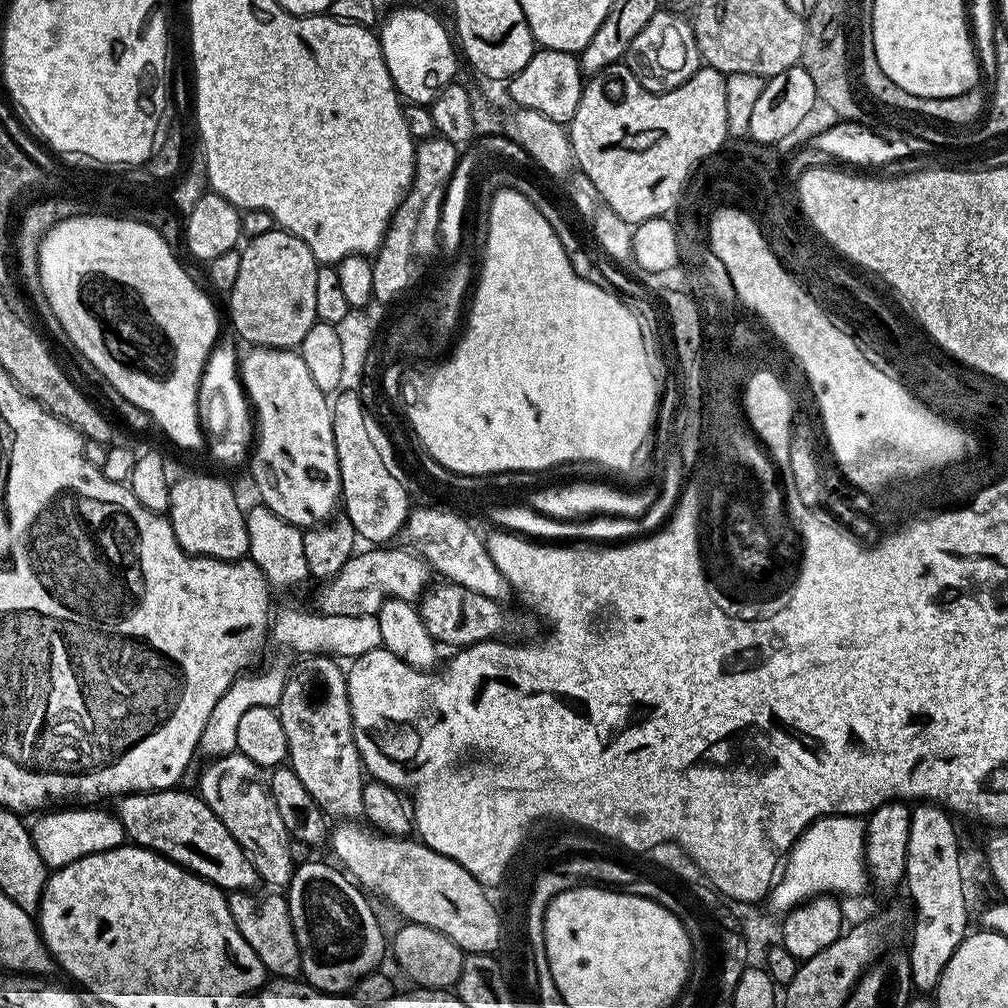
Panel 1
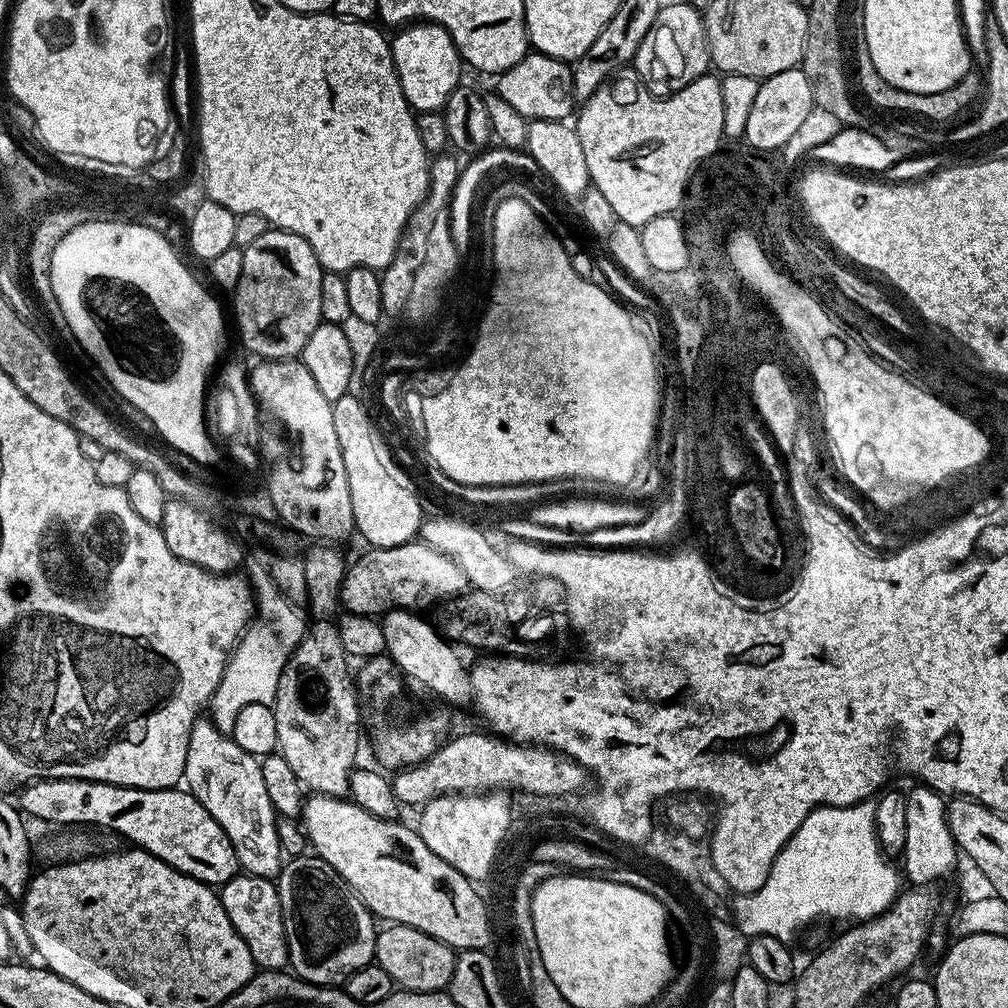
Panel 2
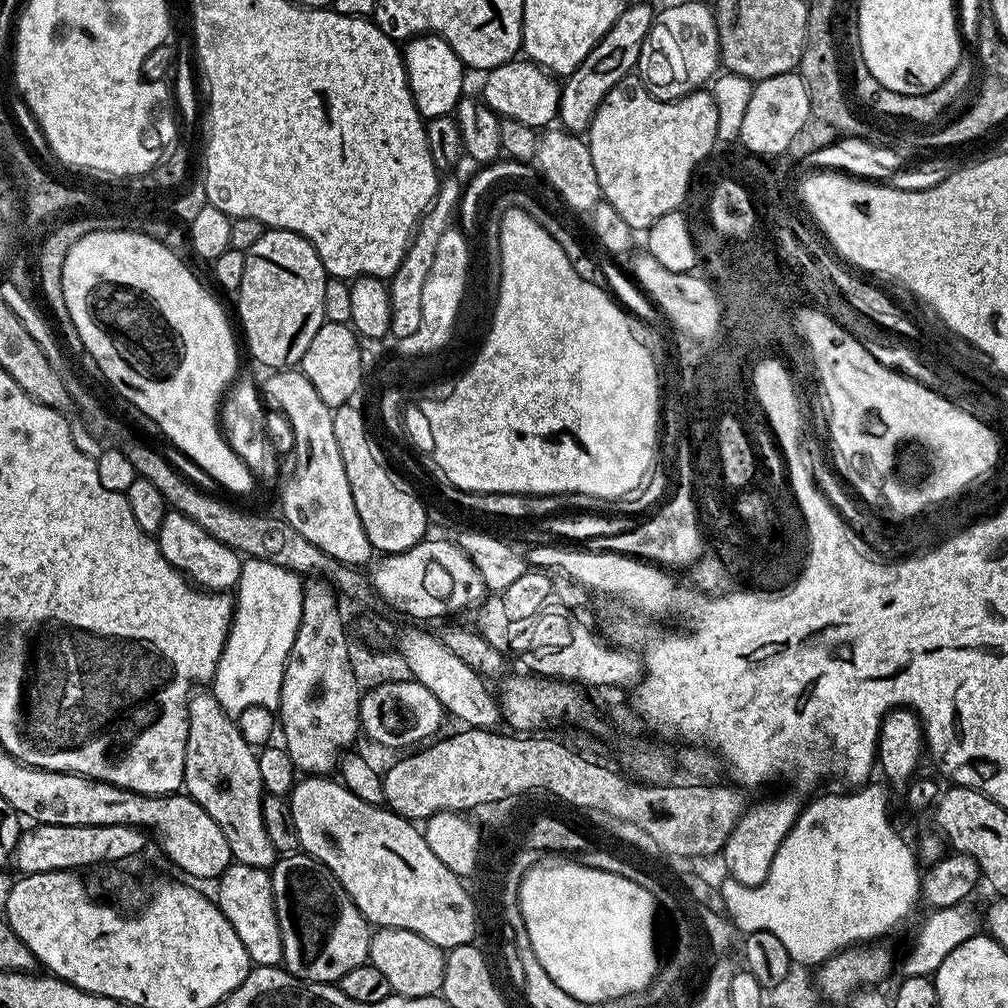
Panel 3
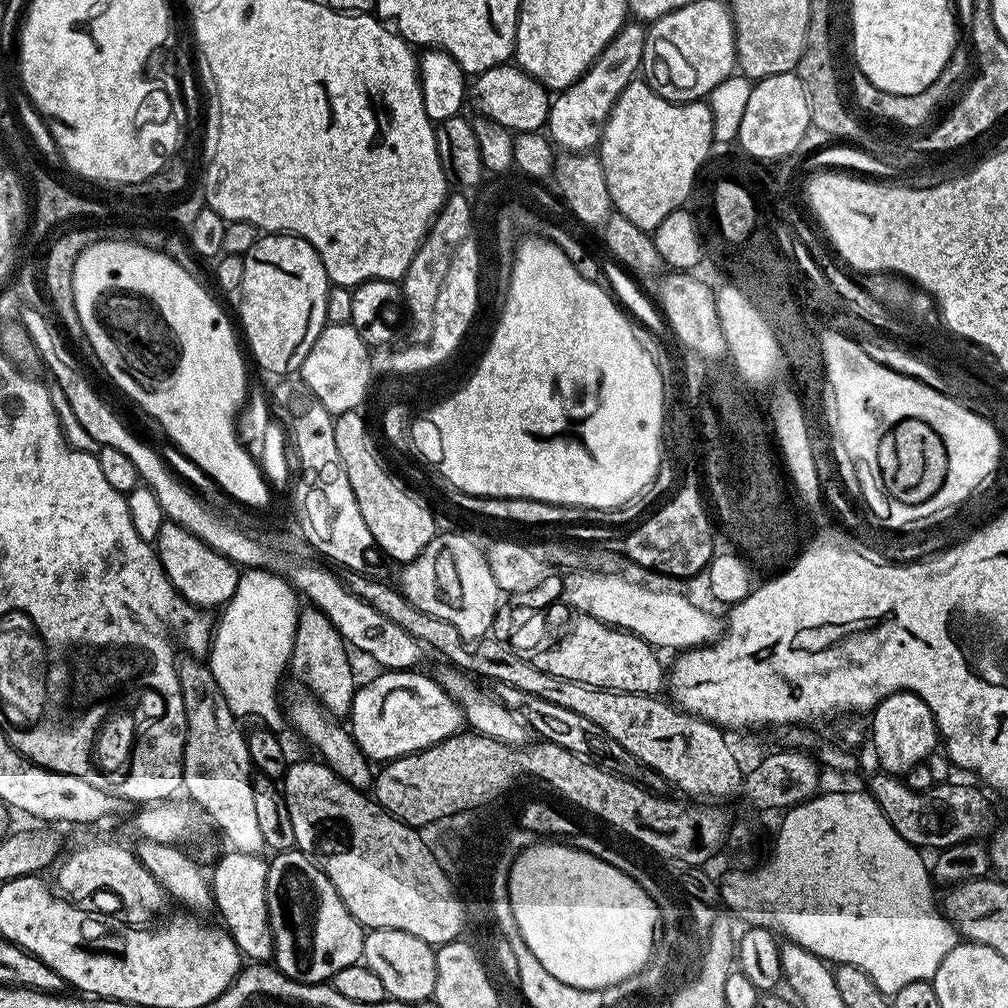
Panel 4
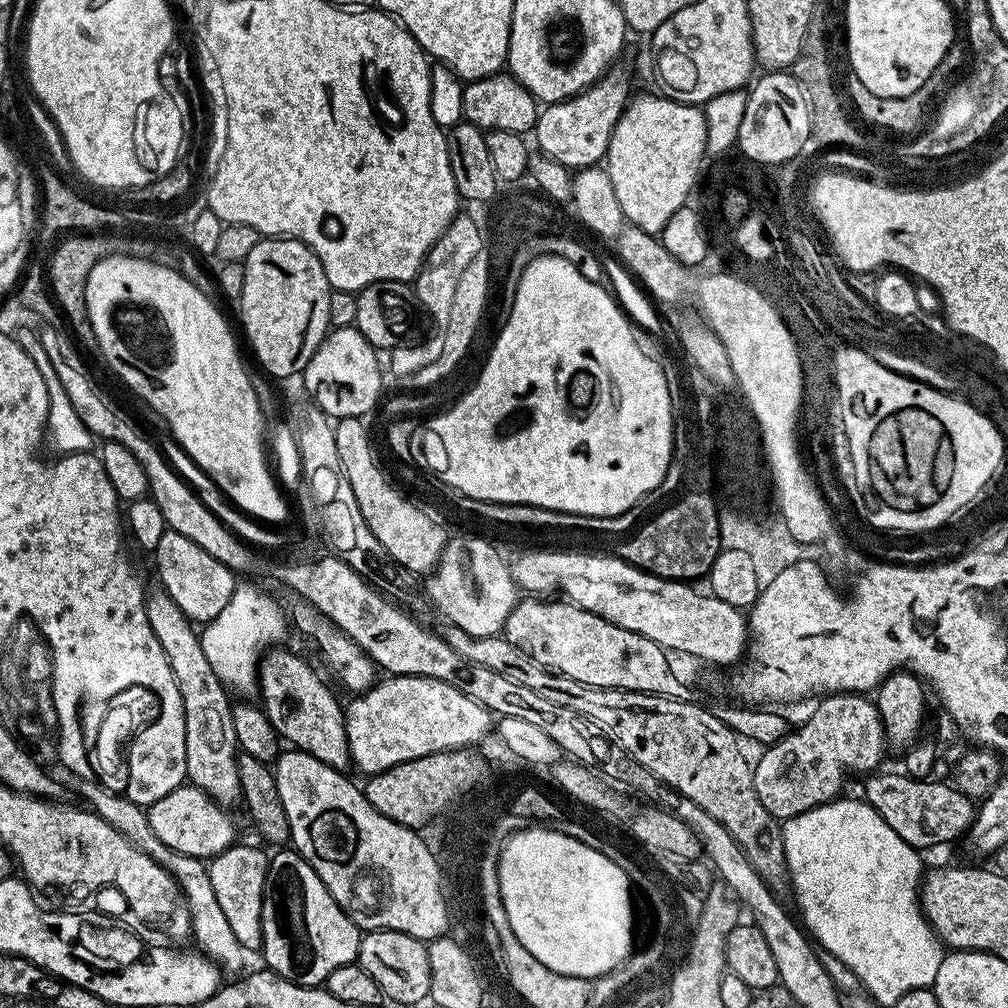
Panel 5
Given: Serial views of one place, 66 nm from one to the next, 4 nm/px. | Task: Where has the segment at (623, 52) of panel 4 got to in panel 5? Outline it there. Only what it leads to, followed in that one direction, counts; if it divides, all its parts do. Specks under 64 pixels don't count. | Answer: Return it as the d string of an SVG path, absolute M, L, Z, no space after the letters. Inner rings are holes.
M617 62L590 87L568 100L559 100L539 109L536 117L535 147L541 153L569 170L597 166L607 157L610 134L618 126L618 118L633 95L632 80L623 62Z

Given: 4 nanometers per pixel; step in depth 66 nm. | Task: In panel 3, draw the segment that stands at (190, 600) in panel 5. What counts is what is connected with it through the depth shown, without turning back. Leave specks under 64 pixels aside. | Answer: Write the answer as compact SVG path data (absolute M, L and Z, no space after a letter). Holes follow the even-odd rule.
M169 510L162 518L158 533L158 543L166 562L184 573L197 588L210 592L228 592L240 583L240 565L242 557L235 548L218 542L205 528L198 526L190 518L178 511Z

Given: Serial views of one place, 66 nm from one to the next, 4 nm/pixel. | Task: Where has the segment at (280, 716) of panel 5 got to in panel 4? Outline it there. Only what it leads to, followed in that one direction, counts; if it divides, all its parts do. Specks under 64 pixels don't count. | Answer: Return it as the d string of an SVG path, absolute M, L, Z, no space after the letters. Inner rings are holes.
M292 682L292 685L285 687L282 692L283 699L286 701L286 720L292 728L304 740L309 740L316 747L315 755L323 763L327 764L333 772L338 773L343 780L346 780L350 786L361 790L368 790L374 784L374 768L356 745L356 738L347 727L344 728L339 719L332 713L325 710L316 697L311 695L307 688L299 682ZM285 696L285 697L284 697ZM288 699L288 704L287 700ZM320 755L320 756L319 756ZM372 767L372 768L371 768ZM352 772L356 776L352 776Z

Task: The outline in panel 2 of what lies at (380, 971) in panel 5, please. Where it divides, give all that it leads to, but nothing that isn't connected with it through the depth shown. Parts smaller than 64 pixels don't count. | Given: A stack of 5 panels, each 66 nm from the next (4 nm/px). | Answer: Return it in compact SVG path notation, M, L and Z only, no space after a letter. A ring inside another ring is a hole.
M389 923L376 933L374 962L390 974L397 989L406 992L445 991L454 978L457 955L457 949L422 930L414 930L414 926Z

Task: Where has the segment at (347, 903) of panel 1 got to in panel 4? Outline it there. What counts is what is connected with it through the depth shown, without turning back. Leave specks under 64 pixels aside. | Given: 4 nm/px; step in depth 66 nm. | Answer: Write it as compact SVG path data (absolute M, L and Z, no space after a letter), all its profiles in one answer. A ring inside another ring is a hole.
M299 850L277 852L268 860L268 921L274 938L274 964L284 976L303 984L331 981L338 970L361 963L365 927L346 910L334 882L311 856Z

